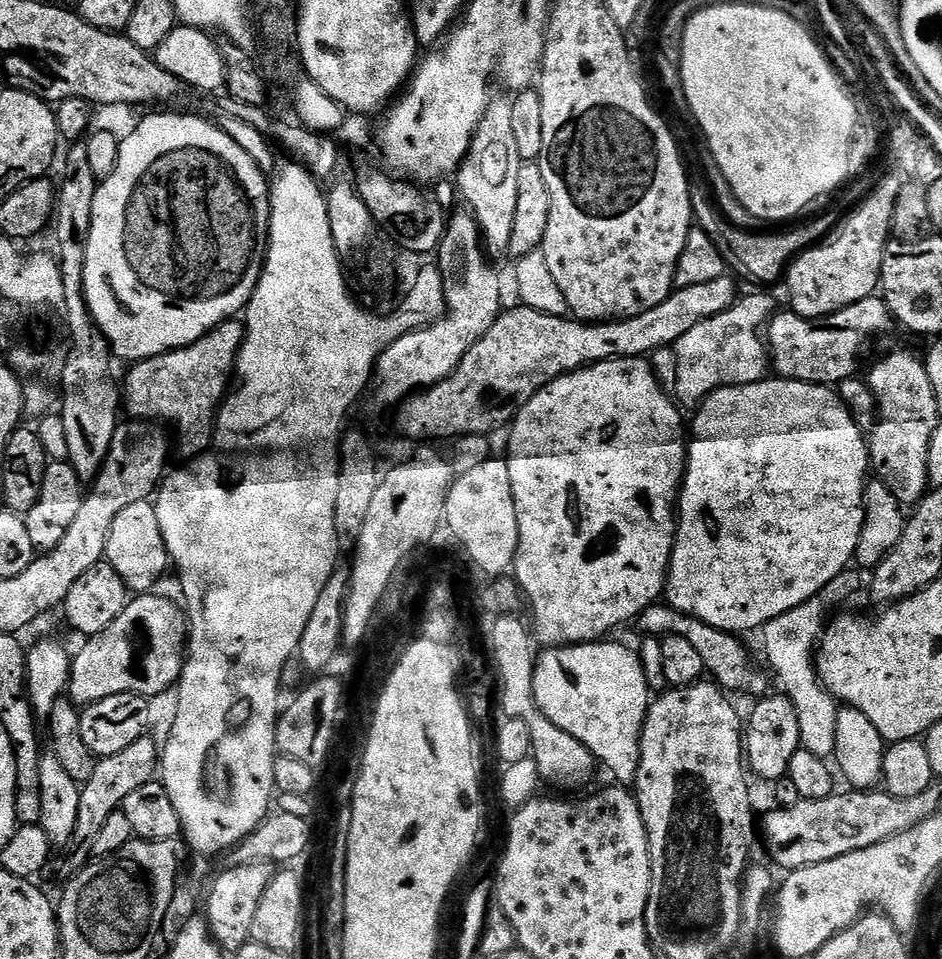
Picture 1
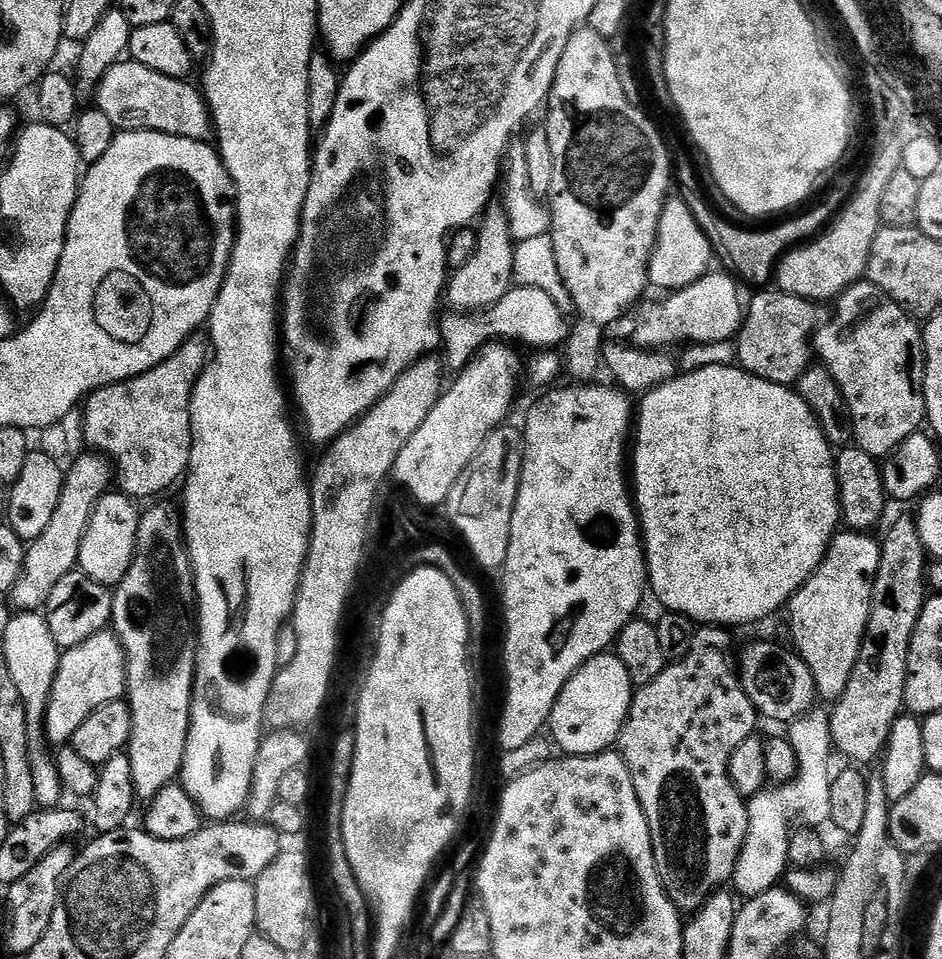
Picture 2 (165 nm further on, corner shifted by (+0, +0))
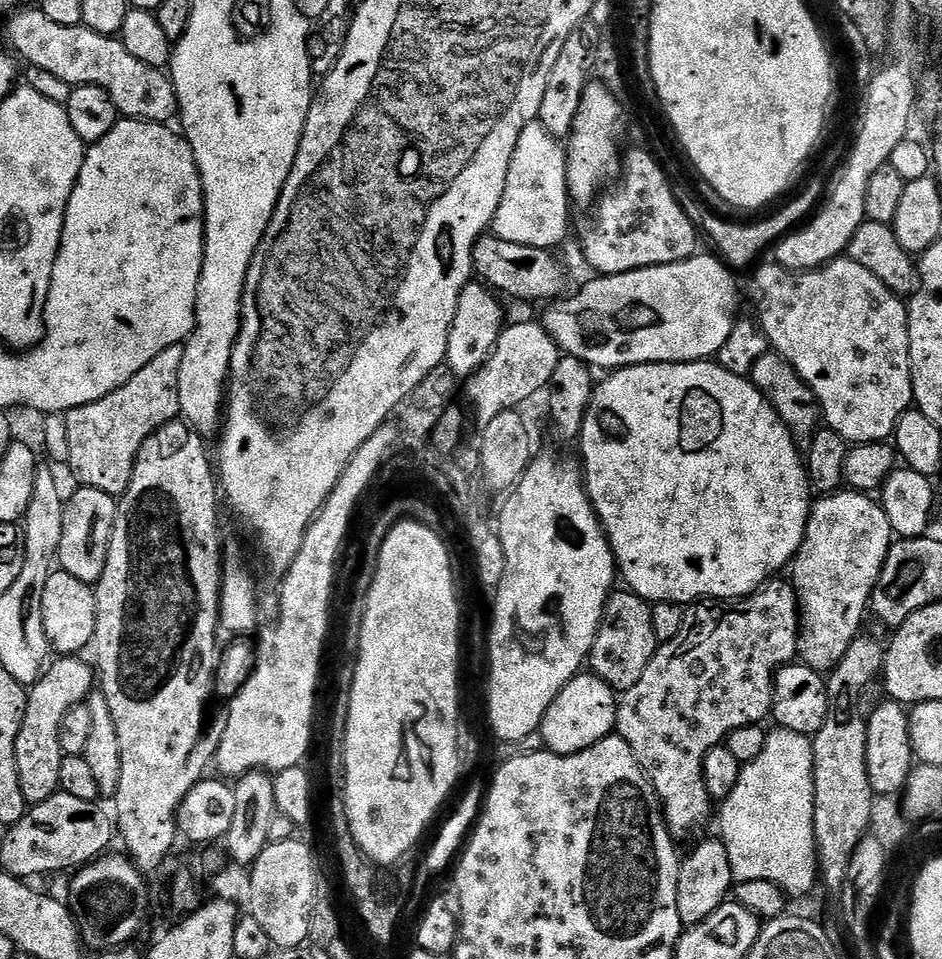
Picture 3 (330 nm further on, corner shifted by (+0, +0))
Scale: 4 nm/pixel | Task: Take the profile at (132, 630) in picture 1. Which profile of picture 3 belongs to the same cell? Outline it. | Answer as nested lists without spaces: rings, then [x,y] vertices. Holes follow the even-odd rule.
[[[79,655],[60,656],[47,665],[46,671],[27,689],[26,714],[22,718],[22,730],[18,730],[18,742],[14,755],[18,757],[18,783],[22,786],[22,798],[29,806],[46,802],[46,798],[60,791],[58,770],[62,770],[65,755],[58,742],[58,730],[62,718],[66,718],[75,704],[83,704],[94,691],[94,668]]]

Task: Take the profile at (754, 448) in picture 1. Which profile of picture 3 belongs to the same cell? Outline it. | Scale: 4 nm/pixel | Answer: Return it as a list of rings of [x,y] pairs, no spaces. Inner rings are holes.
[[[711,359],[694,360],[690,364],[635,364],[629,368],[615,369],[604,381],[595,385],[592,401],[586,410],[586,418],[582,422],[582,430],[578,441],[578,449],[580,448],[580,456],[584,459],[582,463],[582,475],[584,478],[584,489],[588,492],[588,497],[596,510],[596,517],[600,520],[600,524],[604,527],[605,534],[608,535],[608,541],[612,547],[612,552],[616,555],[616,567],[618,576],[621,581],[626,583],[627,591],[633,592],[635,596],[640,596],[643,600],[652,604],[679,604],[681,606],[691,606],[697,602],[723,602],[726,600],[742,600],[746,596],[751,596],[753,592],[763,588],[769,580],[773,579],[777,574],[789,567],[792,561],[796,559],[798,550],[804,541],[806,534],[806,526],[808,519],[812,513],[814,503],[814,489],[808,479],[808,469],[806,467],[805,457],[802,455],[801,449],[798,447],[796,440],[790,434],[790,430],[782,422],[782,418],[778,418],[778,414],[774,410],[774,406],[762,395],[748,376],[739,376],[738,374],[730,374],[730,370],[726,370],[718,362]]]

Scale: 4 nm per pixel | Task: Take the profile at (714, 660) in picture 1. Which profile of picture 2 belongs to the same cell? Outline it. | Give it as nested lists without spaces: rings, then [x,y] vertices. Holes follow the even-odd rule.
[[[768,640],[746,645],[740,656],[738,652],[738,675],[757,713],[763,719],[765,716],[768,720],[777,720],[781,726],[787,726],[805,716],[817,703],[814,674],[810,674],[810,666],[806,666],[806,662],[791,647],[783,648]]]

